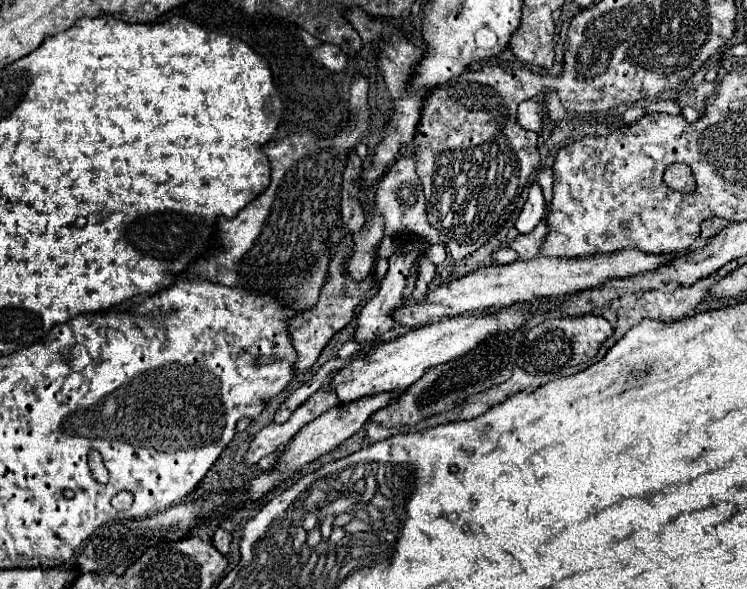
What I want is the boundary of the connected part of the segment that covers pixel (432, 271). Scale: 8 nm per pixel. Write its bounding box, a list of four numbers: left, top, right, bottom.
[412,254,436,300]

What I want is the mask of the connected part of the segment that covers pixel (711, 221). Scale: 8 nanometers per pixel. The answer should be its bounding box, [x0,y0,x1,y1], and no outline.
[700,217,728,240]

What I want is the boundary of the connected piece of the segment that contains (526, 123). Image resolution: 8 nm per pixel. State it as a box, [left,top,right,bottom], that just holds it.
[518,100,542,132]

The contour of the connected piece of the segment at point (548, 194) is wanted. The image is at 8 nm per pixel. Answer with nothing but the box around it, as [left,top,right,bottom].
[538,170,552,202]

